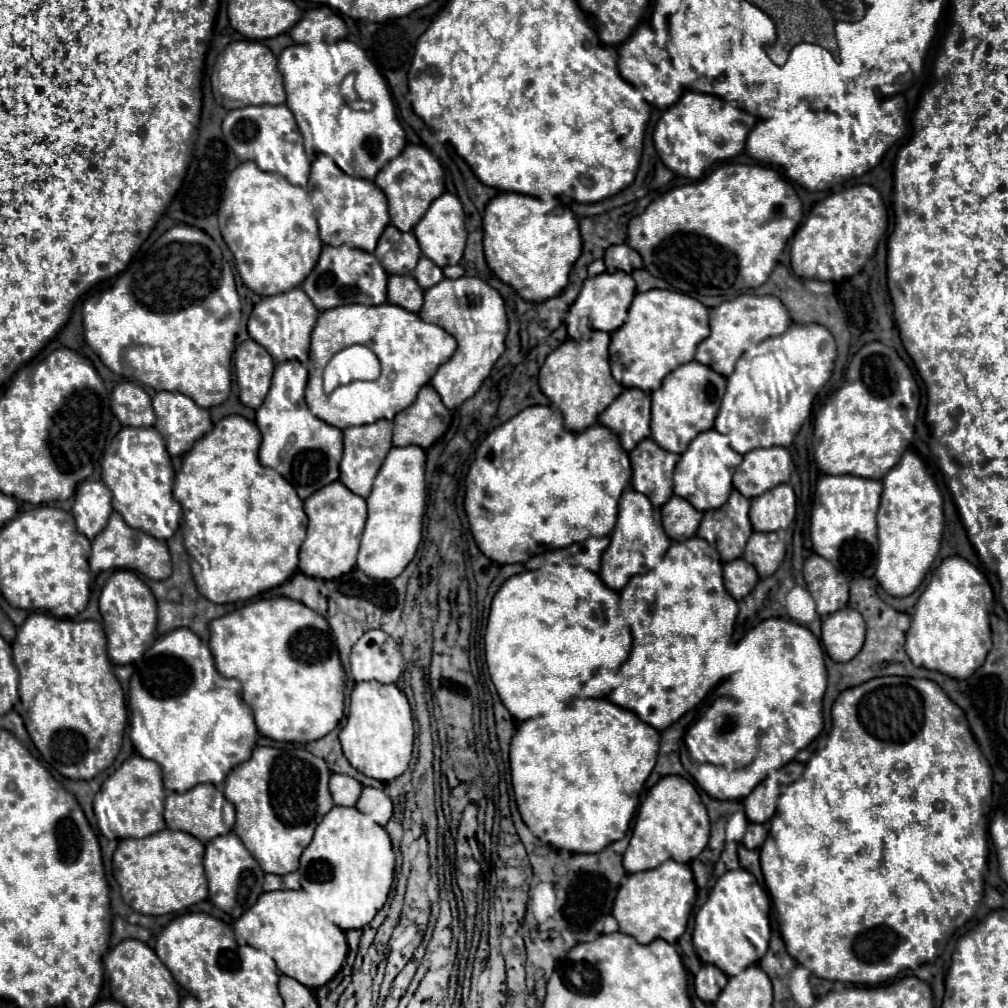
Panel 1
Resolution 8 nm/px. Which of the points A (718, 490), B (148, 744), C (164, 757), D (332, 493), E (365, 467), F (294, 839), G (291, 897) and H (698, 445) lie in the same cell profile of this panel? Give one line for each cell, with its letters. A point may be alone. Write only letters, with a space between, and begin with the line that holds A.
A H
B C
D
E
F
G

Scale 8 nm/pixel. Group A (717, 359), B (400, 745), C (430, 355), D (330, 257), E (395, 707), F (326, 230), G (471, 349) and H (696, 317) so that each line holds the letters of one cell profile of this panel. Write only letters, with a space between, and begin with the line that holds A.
A
B E
C
D
F
G
H

